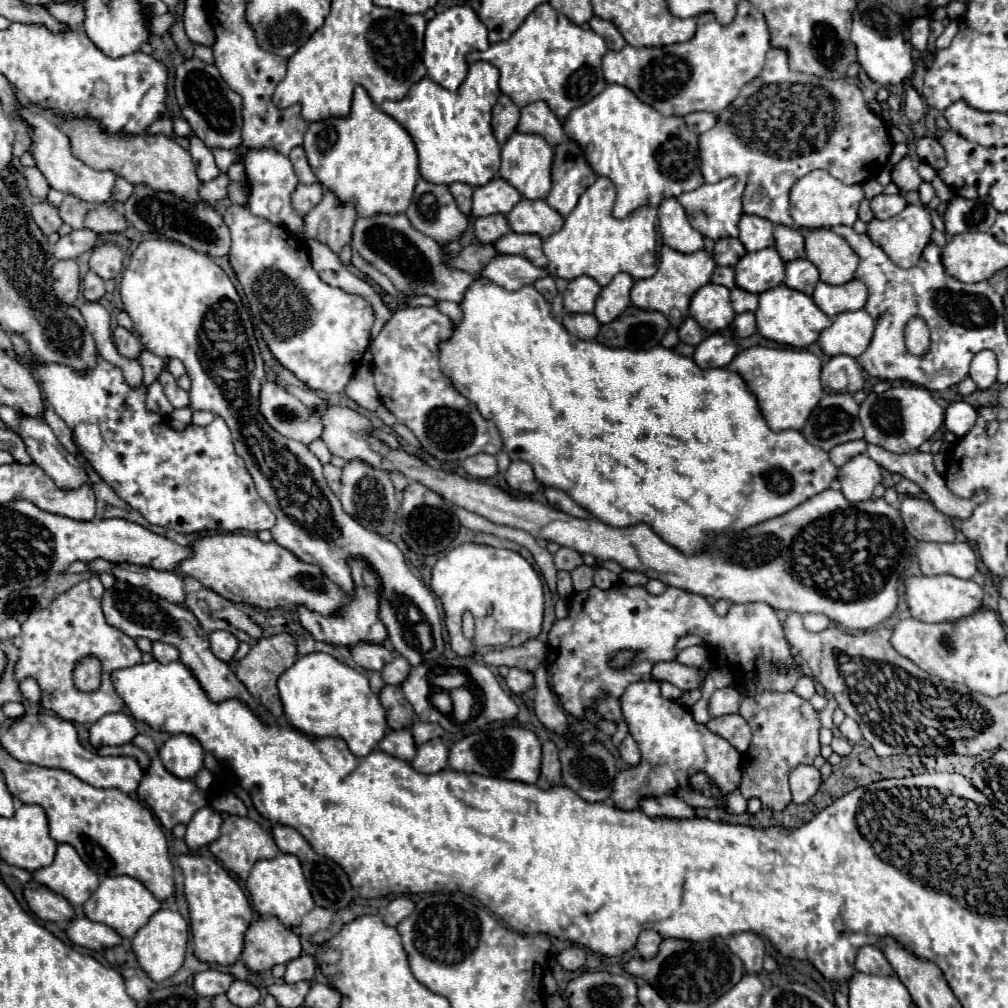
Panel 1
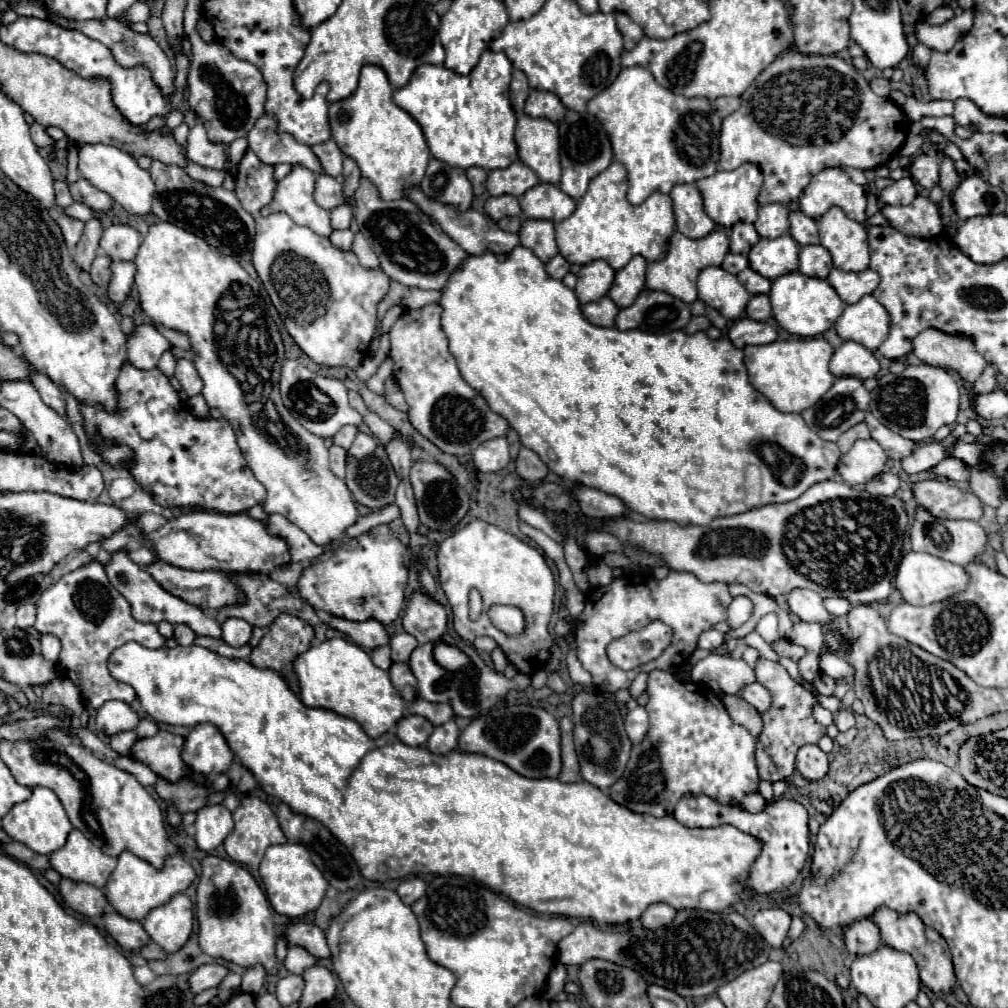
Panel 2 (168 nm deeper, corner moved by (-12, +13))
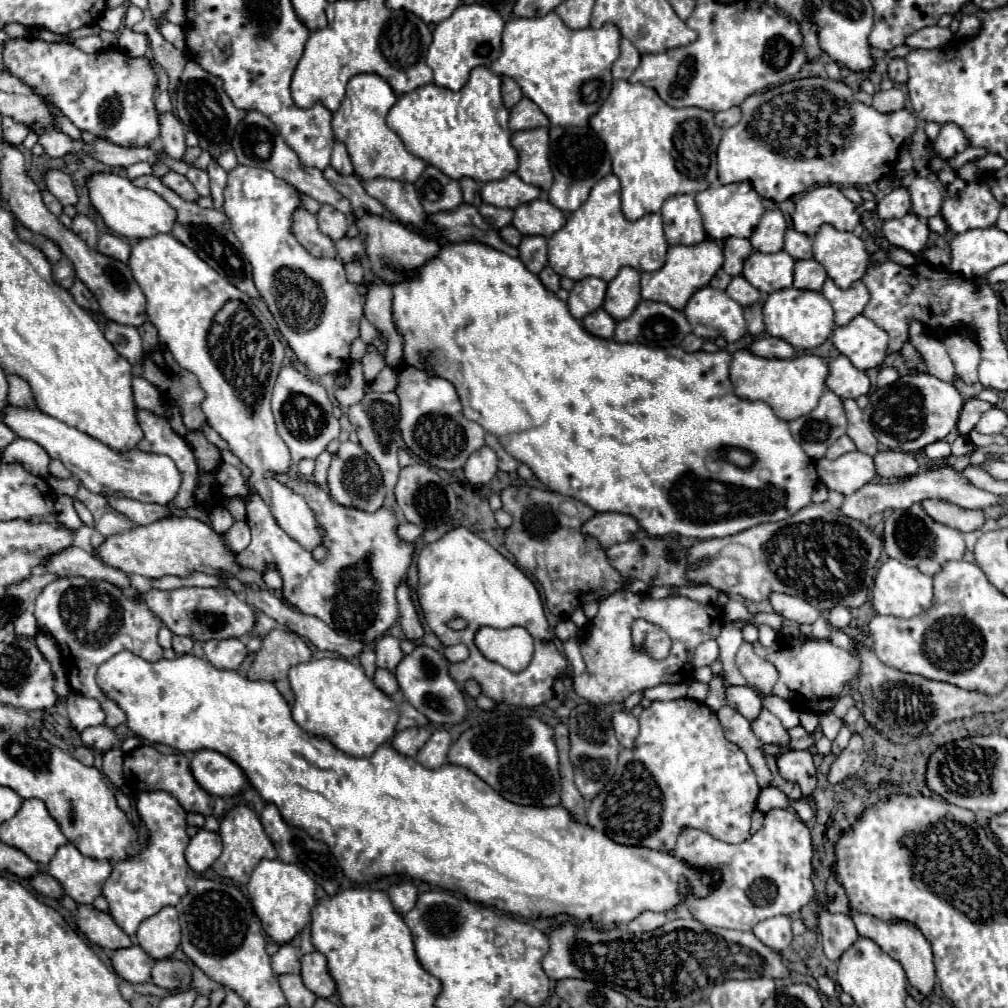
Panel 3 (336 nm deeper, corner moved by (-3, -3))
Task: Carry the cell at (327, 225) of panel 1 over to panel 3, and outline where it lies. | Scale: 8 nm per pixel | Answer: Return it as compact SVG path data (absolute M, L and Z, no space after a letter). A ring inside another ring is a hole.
M340 142L334 144L330 166L332 166L338 174L342 174L342 176L352 176L352 174L354 174L354 168L352 168L352 162L350 162L350 158L348 158L348 152L346 152L346 146L344 146L344 144L340 144Z

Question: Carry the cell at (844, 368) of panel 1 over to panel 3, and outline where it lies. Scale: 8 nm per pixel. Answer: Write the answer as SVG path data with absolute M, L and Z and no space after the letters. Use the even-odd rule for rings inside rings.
M836 356L828 362L826 386L840 398L858 398L868 394L870 380L866 372L854 368L846 356Z

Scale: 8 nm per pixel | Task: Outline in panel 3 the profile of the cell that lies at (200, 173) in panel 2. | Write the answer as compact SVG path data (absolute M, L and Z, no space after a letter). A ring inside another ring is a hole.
M168 172L164 178L162 178L162 182L170 188L170 190L174 190L180 198L184 198L184 200L192 200L192 202L196 202L200 196L198 196L198 192L192 188L192 184L188 182L188 178L186 176L182 176L182 174L176 174L176 172Z

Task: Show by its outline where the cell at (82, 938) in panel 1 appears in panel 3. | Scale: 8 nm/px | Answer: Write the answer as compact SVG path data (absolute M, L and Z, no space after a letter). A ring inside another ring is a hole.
M138 944L112 952L112 966L116 974L128 982L150 982L152 962L154 960Z

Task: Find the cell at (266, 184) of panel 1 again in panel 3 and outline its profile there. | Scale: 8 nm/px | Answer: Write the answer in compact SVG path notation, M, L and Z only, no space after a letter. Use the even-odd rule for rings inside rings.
M296 208L296 212L292 214L292 228L290 230L296 236L296 240L312 256L328 256L328 258L338 256L334 242L320 232L318 222L316 222L316 214L308 212L306 208Z

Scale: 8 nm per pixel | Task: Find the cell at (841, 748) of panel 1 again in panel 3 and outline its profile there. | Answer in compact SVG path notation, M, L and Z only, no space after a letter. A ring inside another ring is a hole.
M826 712L826 714L820 716L820 724L822 724L824 736L826 736L828 740L834 740L834 738L838 736L838 732L840 732L840 728L842 728L844 722L842 722L840 718L836 718L832 712Z

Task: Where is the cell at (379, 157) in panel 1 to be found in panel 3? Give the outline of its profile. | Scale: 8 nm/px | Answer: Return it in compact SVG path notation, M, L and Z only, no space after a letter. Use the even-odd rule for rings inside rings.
M358 74L346 86L346 98L332 118L332 130L336 142L342 142L354 164L354 172L362 180L372 178L392 178L400 182L416 182L420 172L426 168L426 162L410 154L402 140L386 126L386 114L394 106L396 94L376 74Z

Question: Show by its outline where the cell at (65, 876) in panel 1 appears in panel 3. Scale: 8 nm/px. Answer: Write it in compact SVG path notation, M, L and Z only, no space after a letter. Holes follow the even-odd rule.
M72 844L60 846L48 864L48 874L54 876L64 892L78 904L92 904L94 898L102 894L102 886L110 872L110 862L86 858Z

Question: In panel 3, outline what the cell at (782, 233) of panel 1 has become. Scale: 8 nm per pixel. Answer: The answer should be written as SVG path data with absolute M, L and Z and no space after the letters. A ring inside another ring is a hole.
M788 228L784 238L784 250L796 260L812 258L812 238L802 232L796 232L794 228Z

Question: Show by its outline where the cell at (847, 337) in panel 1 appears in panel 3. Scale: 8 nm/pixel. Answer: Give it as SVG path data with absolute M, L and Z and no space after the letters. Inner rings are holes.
M860 314L846 326L834 328L832 344L840 354L848 356L856 368L868 370L880 366L886 358L888 334Z

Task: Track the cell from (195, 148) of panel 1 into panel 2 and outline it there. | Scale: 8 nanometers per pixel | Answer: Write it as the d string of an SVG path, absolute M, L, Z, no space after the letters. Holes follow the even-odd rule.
M197 124L191 128L191 134L187 138L187 148L185 148L185 154L191 162L205 168L221 170L225 166L225 152L227 152L227 146L209 142L203 124Z

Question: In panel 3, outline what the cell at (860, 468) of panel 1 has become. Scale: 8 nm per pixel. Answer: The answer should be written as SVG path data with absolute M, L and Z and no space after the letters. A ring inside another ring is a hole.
M848 452L838 460L818 460L816 470L820 480L828 490L836 490L840 494L852 494L864 484L872 482L876 476L876 466L872 456L862 452Z

